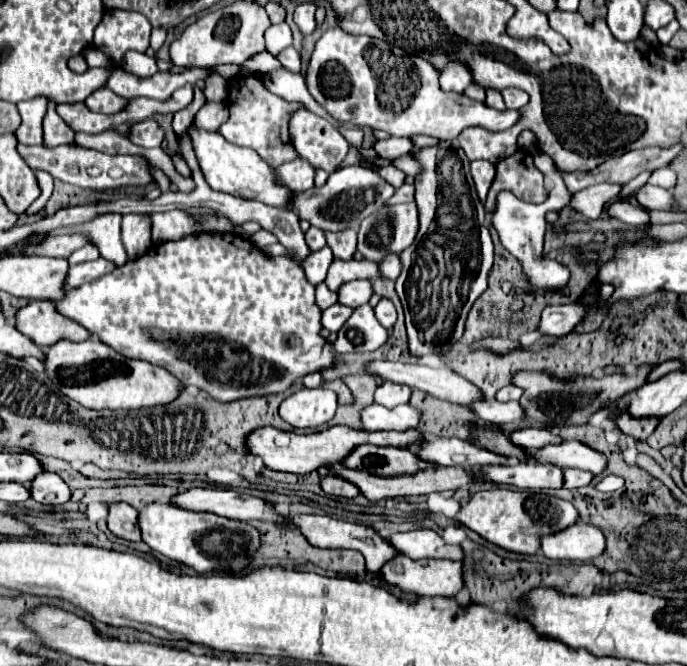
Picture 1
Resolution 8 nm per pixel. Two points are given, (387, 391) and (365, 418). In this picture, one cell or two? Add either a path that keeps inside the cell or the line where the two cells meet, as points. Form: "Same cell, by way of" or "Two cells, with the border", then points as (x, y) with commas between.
Two cells, with the border (375, 401), (378, 404), (381, 404), (382, 406), (385, 406), (389, 409), (395, 408), (396, 406), (402, 404), (409, 403)

